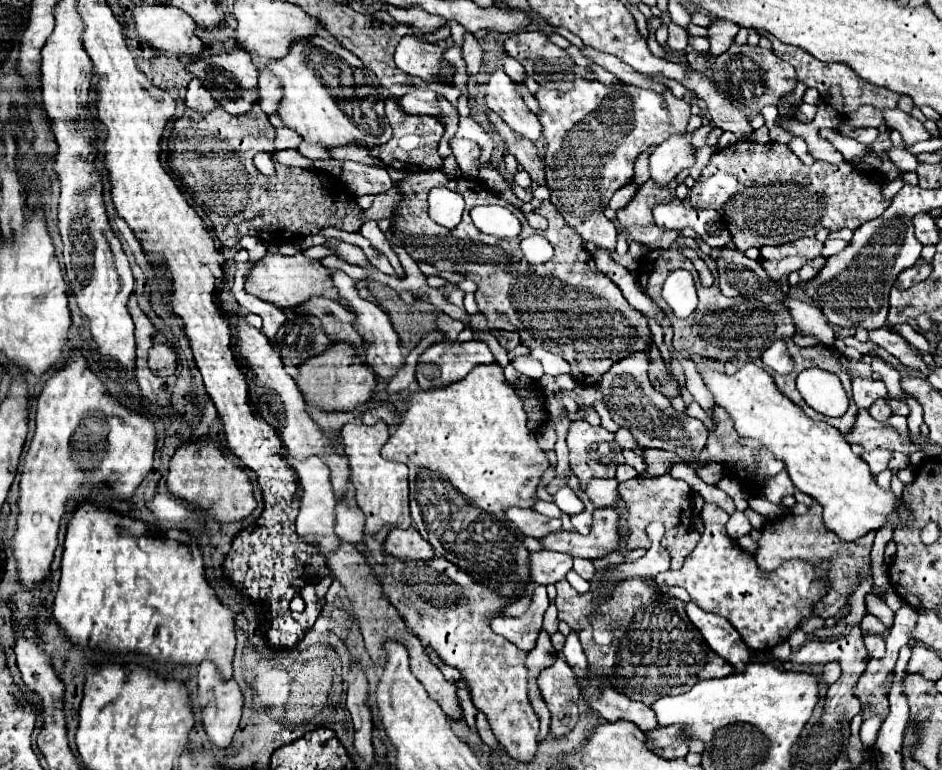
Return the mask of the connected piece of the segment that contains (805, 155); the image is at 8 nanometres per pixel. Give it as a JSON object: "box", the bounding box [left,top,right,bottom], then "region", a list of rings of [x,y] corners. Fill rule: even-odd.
{"box":[787,137,813,165],"region":[[[793,137],[793,141],[789,141],[787,147],[789,147],[795,155],[799,155],[799,159],[801,159],[805,165],[811,165],[811,163],[813,163],[813,157],[809,155],[809,151],[807,151],[807,143],[805,143],[803,139]]]}

